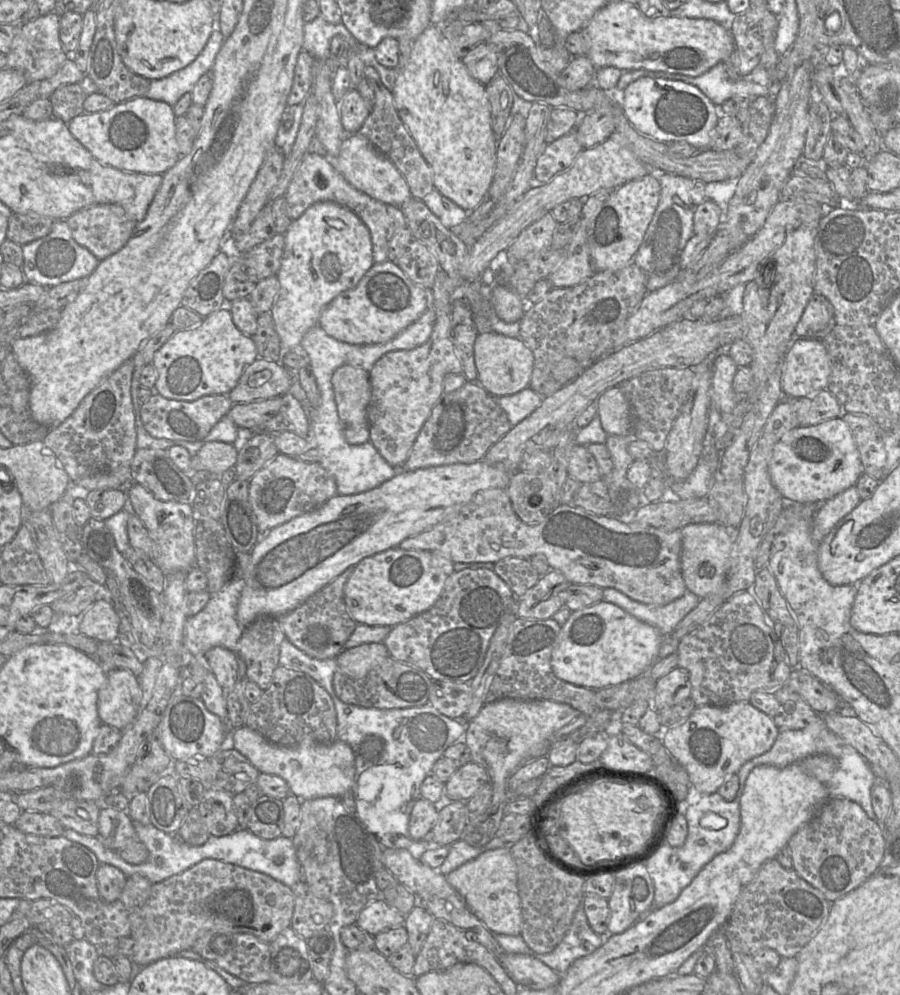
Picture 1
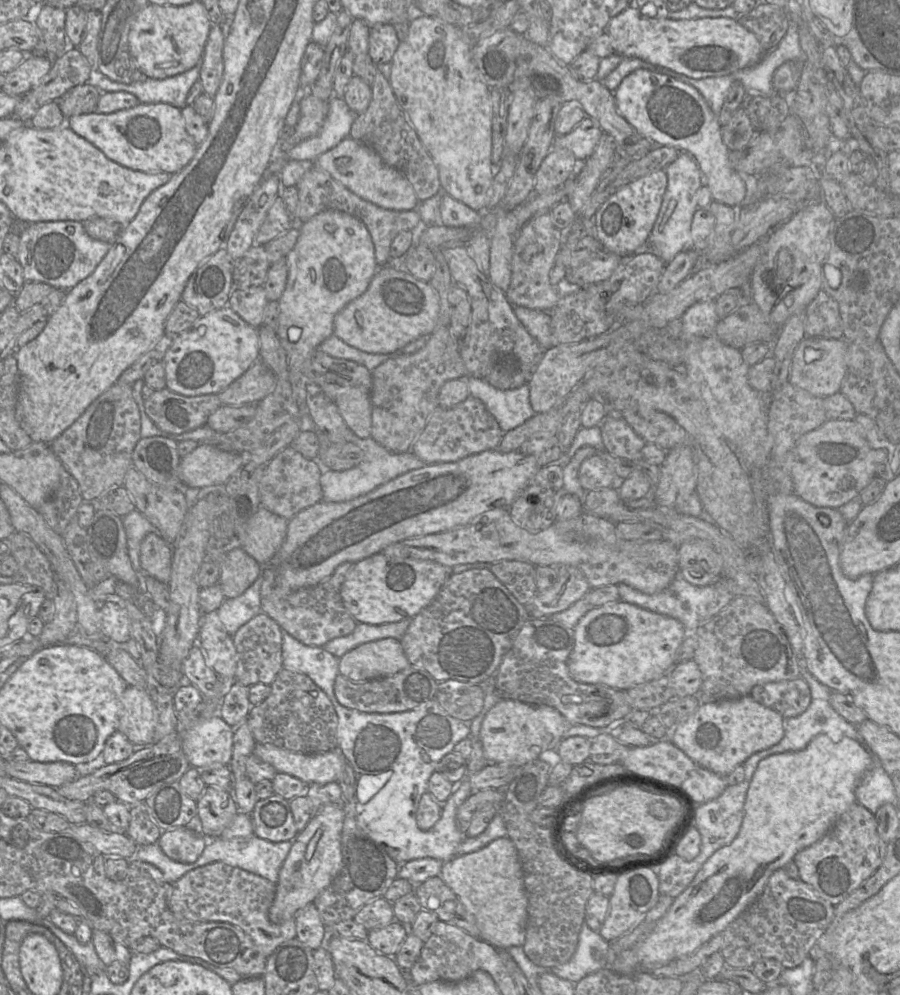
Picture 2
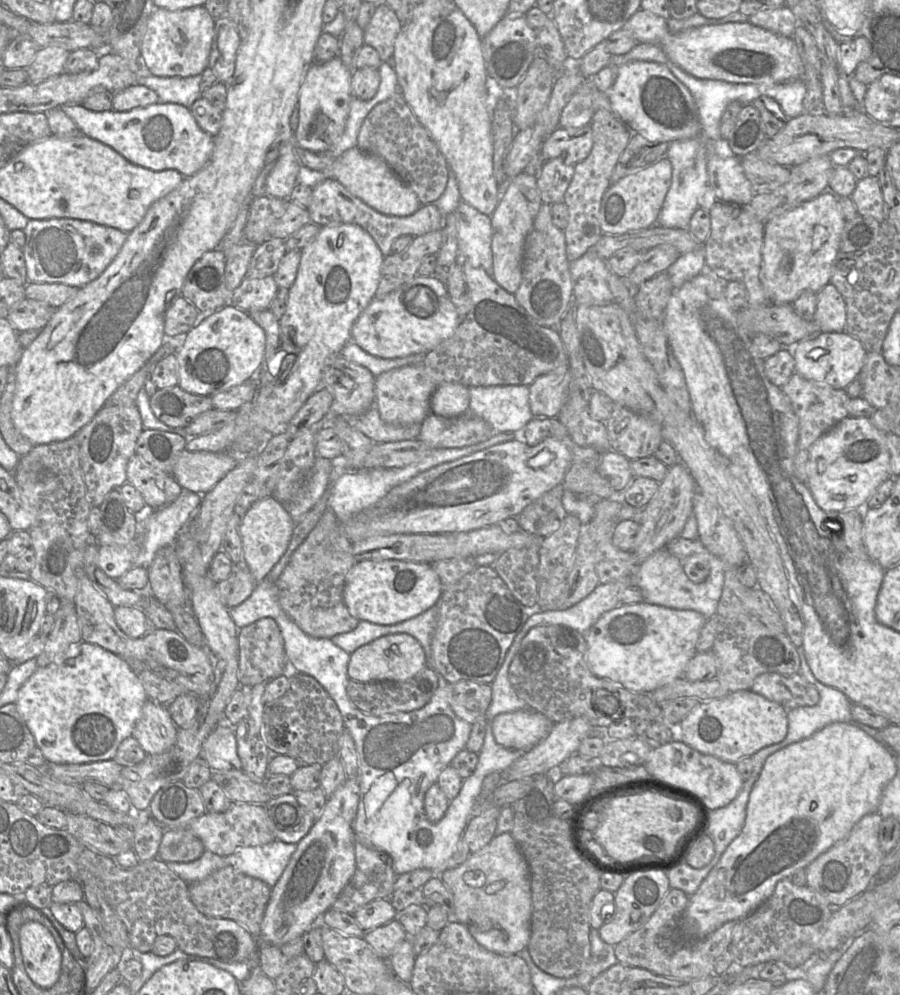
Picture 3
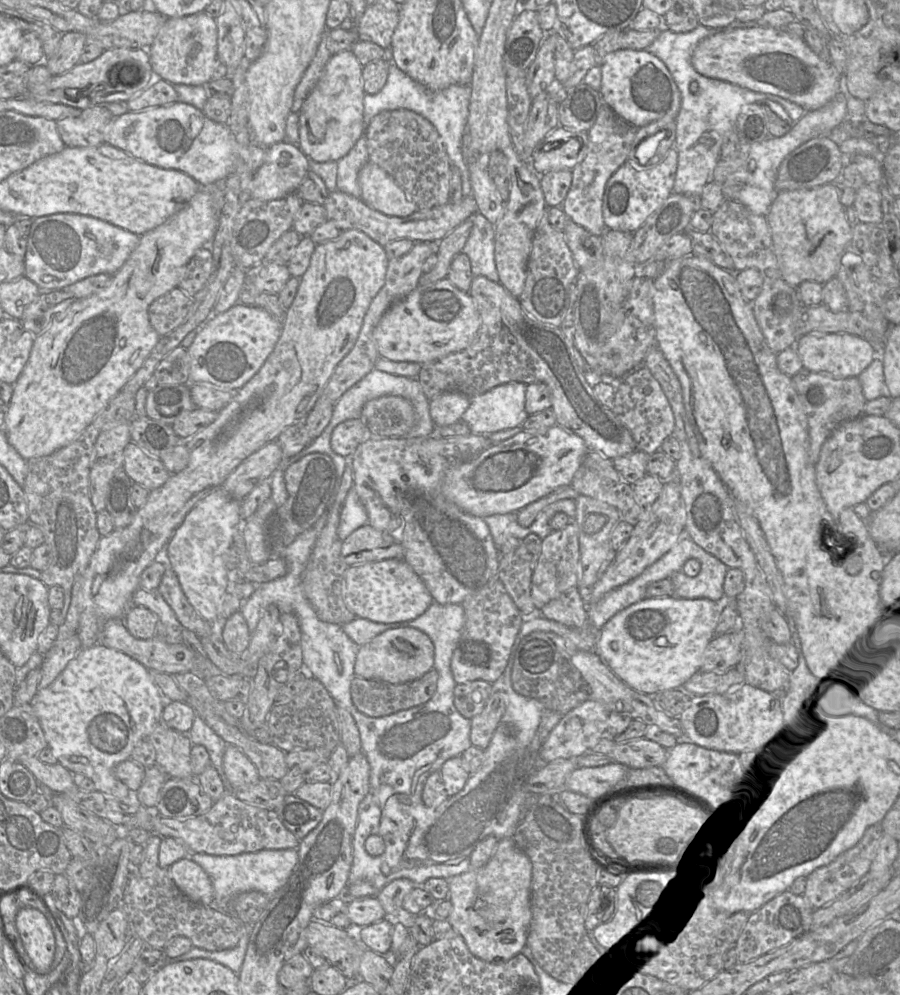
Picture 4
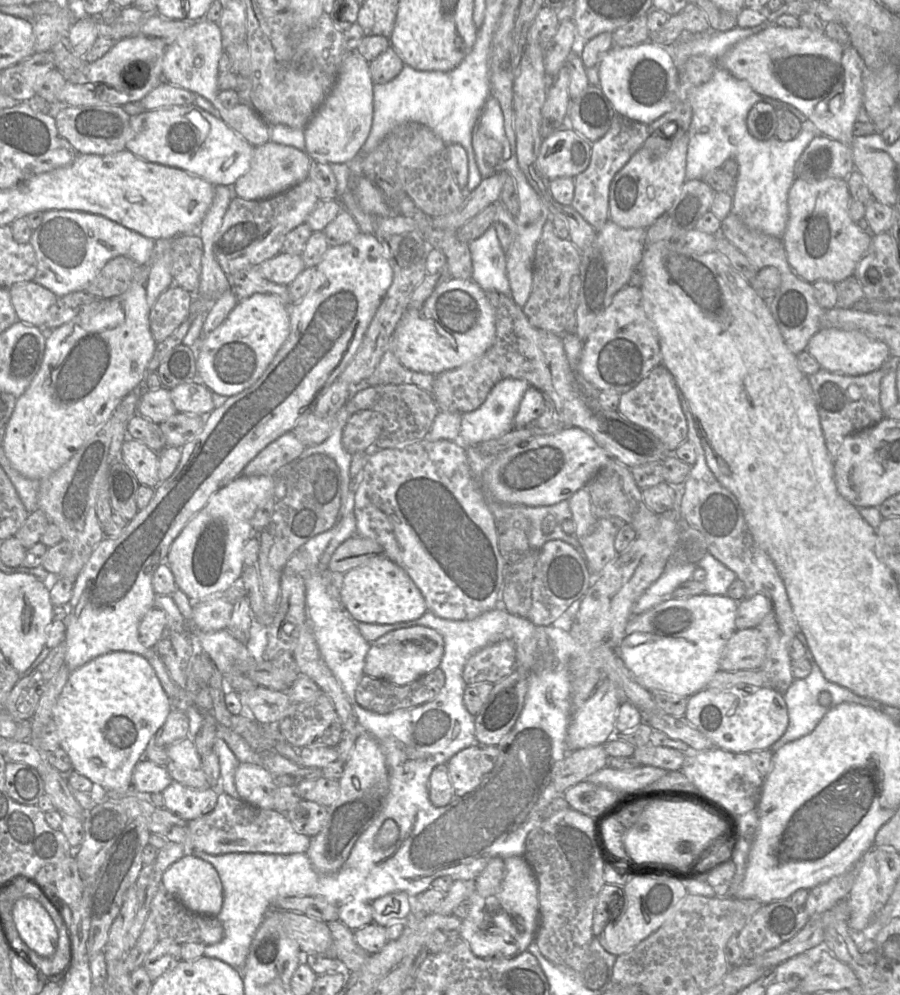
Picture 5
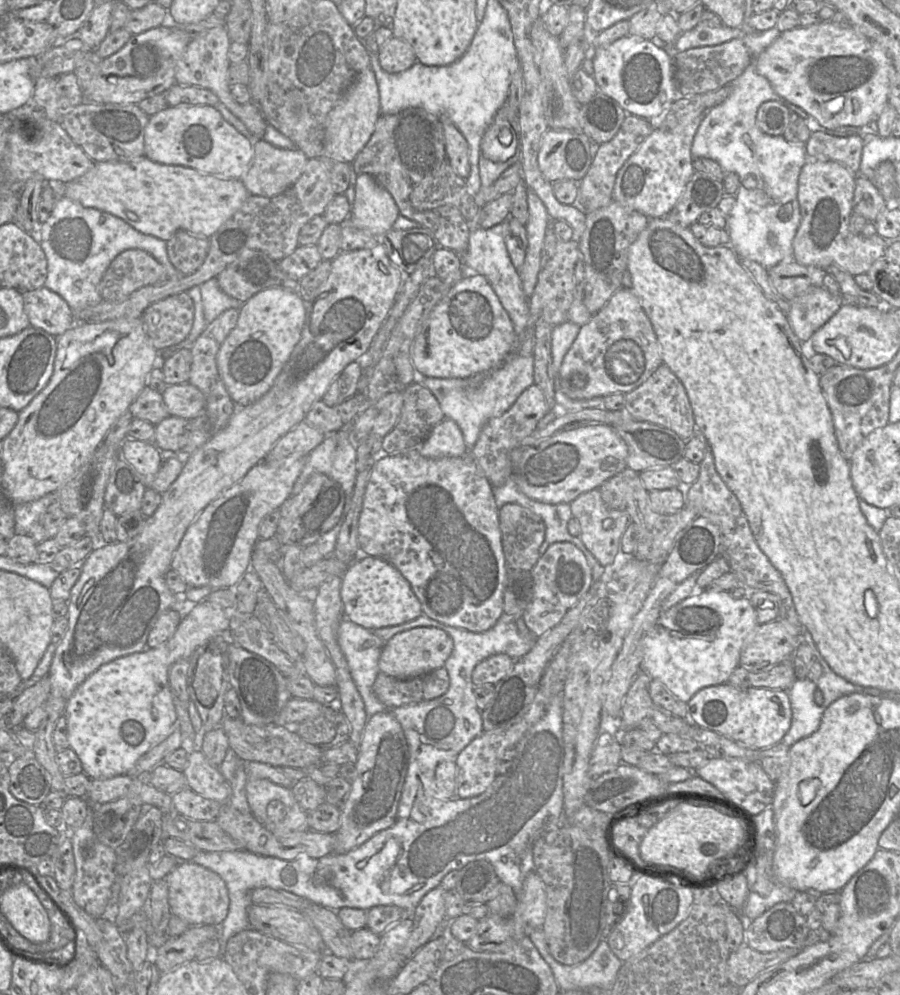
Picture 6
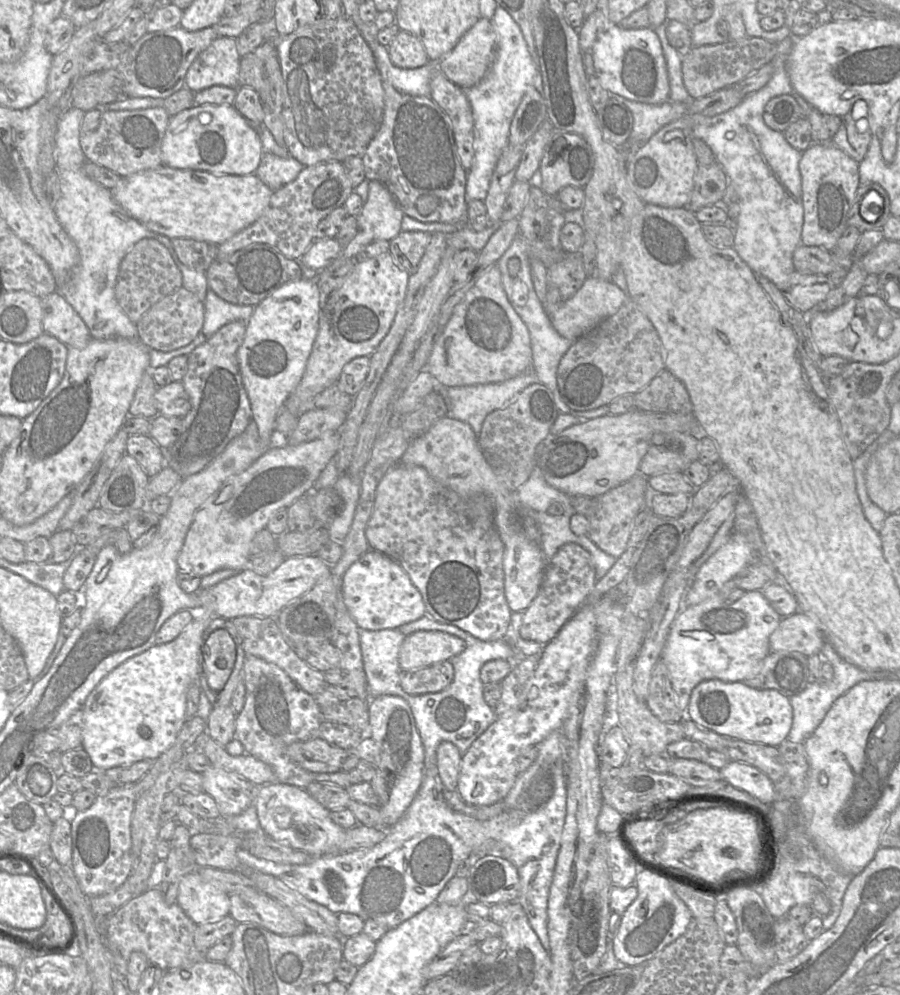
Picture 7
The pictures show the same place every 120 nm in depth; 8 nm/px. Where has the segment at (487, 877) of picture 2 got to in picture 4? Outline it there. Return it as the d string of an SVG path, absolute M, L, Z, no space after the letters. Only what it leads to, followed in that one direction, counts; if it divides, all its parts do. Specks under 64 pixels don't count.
M513 837L500 839L494 855L483 867L470 869L447 880L448 900L452 904L452 911L447 920L453 930L463 937L474 956L487 962L501 963L521 953L527 944L532 920L532 863L528 856L518 848Z

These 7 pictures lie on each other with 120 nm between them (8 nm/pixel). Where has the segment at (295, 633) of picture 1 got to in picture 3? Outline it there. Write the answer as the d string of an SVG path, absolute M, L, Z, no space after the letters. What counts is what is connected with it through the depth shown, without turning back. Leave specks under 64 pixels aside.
M328 508L305 541L293 552L286 567L278 577L278 601L287 616L307 635L313 638L329 638L354 630L359 622L352 616L343 600L346 576L356 563L352 555L352 543L344 534L341 522Z

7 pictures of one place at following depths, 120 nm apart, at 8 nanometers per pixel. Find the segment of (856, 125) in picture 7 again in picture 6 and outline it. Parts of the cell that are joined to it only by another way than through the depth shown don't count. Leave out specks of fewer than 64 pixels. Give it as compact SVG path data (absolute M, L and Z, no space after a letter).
M819 129L806 142L807 160L836 161L854 175L859 174L862 149L862 133L840 137Z

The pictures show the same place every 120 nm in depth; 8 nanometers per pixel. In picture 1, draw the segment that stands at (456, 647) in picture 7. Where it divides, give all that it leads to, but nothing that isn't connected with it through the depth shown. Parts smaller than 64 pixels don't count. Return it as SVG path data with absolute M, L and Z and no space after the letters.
M382 642L362 644L341 652L336 657L337 669L350 678L361 679L388 656Z

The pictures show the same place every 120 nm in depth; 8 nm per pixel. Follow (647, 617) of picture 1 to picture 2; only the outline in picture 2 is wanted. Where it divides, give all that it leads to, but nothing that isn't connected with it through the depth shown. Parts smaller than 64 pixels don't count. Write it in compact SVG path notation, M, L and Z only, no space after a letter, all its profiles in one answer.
M678 571L674 580L667 589L656 594L642 593L626 584L618 584L620 601L627 602L649 611L659 613L680 621L685 627L685 638L697 632L704 622L704 614L714 598L714 584L708 586L694 586L686 581L681 571Z

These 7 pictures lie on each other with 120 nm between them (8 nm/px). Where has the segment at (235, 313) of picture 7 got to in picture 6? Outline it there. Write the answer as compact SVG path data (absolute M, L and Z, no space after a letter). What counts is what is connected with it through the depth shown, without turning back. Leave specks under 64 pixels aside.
M212 277L202 283L200 292L206 325L229 308L240 309L243 303L223 292L218 285L216 277Z

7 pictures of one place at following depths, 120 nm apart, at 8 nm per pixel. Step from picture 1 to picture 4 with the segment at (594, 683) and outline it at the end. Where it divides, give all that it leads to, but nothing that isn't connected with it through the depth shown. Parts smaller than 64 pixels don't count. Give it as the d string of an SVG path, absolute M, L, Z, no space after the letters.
M674 597L643 599L614 615L599 630L595 653L632 689L646 694L682 689L700 671L706 647L715 637L723 605L709 599L679 599Z

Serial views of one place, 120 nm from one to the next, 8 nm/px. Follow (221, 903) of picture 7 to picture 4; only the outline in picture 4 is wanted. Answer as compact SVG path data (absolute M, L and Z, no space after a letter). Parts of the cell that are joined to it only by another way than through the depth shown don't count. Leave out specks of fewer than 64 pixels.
M188 856L169 866L168 873L180 891L191 901L213 905L214 890L208 874Z

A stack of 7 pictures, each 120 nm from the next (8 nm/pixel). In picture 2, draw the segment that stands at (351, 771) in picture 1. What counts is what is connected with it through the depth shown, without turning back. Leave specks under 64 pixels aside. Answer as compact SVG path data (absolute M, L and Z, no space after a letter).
M256 743L253 755L273 766L277 772L294 776L308 785L338 782L347 763L338 749L304 754Z

